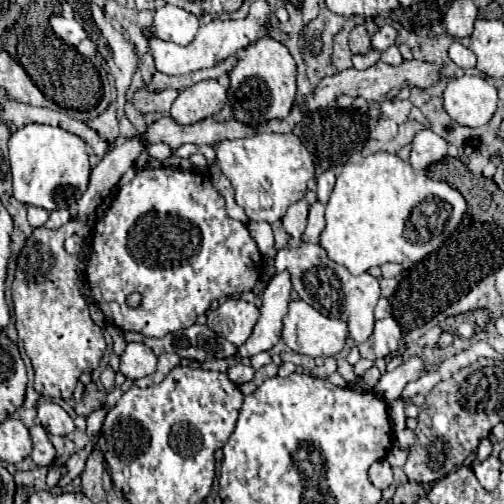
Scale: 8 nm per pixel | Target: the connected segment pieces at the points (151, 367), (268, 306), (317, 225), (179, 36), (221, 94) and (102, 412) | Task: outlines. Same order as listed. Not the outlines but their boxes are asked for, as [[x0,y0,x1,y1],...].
[[120,342,156,380],[232,272,290,358],[302,202,324,244],[154,4,198,46],[170,80,228,124],[88,404,110,436]]

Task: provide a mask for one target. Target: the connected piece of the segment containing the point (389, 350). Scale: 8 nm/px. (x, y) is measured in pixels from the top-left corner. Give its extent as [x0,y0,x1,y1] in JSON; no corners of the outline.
[372,316,400,358]

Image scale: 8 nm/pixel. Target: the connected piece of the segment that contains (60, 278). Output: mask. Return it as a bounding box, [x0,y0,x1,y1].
[10,222,106,400]

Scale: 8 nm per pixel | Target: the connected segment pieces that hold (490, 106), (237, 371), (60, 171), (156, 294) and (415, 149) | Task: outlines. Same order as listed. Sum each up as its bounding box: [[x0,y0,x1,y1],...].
[[442,76,498,126],[226,364,254,386],[8,124,90,212],[86,168,262,338],[410,128,446,170]]

